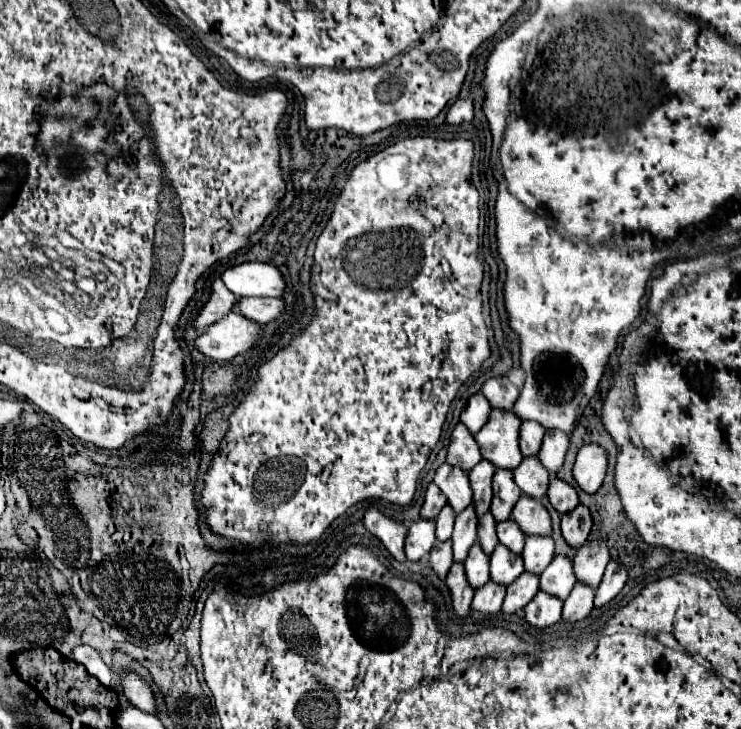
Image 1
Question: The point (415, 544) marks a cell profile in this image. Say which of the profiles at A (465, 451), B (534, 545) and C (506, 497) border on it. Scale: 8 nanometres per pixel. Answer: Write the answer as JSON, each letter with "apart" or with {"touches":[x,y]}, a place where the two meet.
{"A":"apart","B":"apart","C":"apart"}

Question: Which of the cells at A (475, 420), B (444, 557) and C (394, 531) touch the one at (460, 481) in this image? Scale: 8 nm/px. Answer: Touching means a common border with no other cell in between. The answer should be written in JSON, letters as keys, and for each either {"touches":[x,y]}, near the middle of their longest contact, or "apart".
{"A":"apart","B":"apart","C":"apart"}

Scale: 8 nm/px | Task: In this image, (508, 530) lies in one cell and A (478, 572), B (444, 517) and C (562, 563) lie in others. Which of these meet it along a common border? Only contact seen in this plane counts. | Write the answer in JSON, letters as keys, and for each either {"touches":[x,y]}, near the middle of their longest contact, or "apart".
{"A":"apart","B":"apart","C":"apart"}

